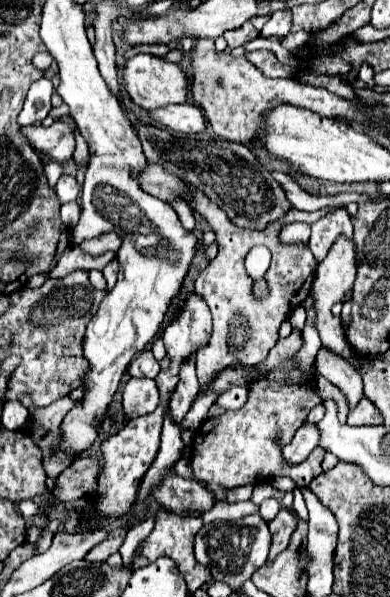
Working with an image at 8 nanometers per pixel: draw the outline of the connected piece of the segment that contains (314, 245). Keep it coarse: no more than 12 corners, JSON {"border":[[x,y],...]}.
{"border":[[345,208],[321,218],[309,238],[317,262],[323,262],[339,236],[353,238]]}

